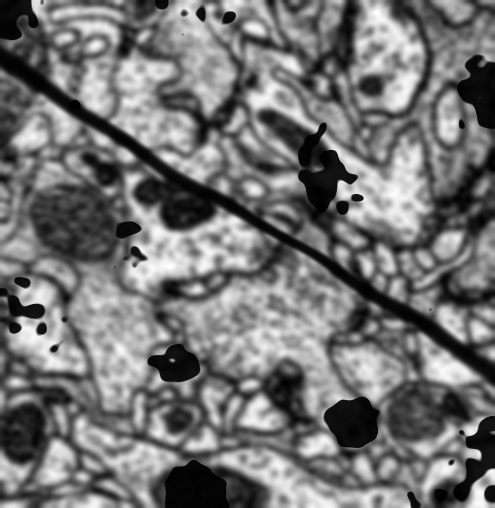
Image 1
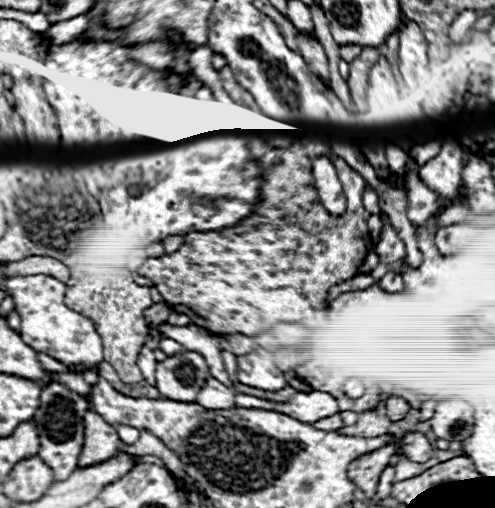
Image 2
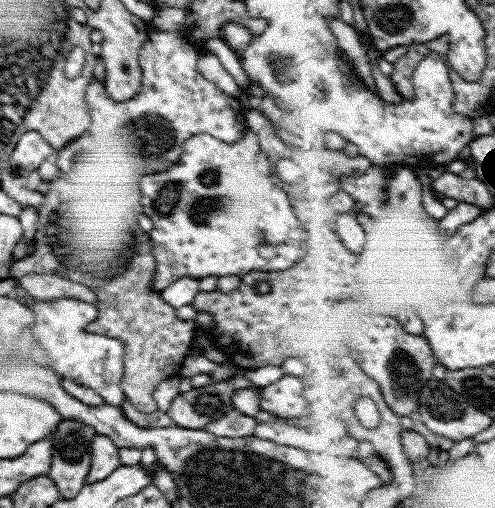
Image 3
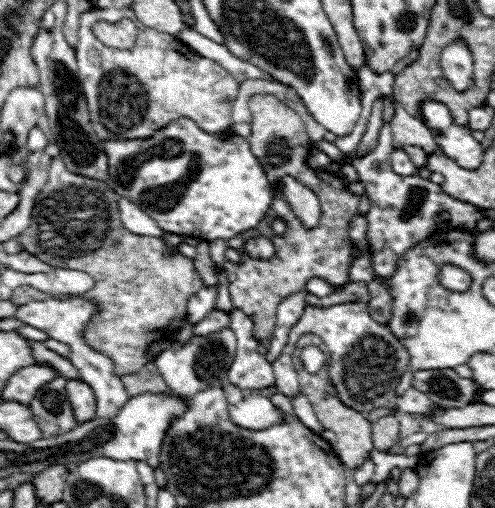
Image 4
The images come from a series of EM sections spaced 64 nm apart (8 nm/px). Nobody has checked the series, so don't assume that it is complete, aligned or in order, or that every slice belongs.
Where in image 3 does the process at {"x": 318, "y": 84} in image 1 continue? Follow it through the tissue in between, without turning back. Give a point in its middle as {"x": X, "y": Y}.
{"x": 353, "y": 49}

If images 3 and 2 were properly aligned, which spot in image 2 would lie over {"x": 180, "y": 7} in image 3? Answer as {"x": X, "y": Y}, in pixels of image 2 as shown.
{"x": 86, "y": 6}

